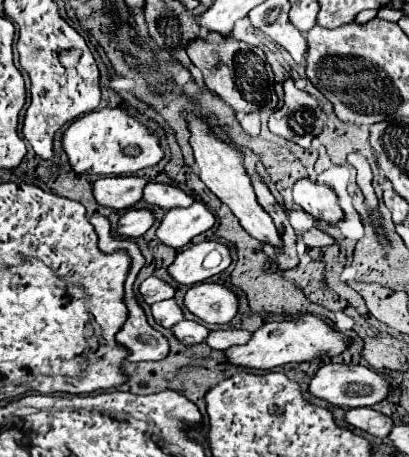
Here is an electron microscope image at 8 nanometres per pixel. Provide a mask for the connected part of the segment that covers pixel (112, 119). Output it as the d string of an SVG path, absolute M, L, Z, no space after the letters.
M120 107L98 109L76 119L64 131L62 143L72 169L80 175L130 175L160 163L164 157L160 137Z

